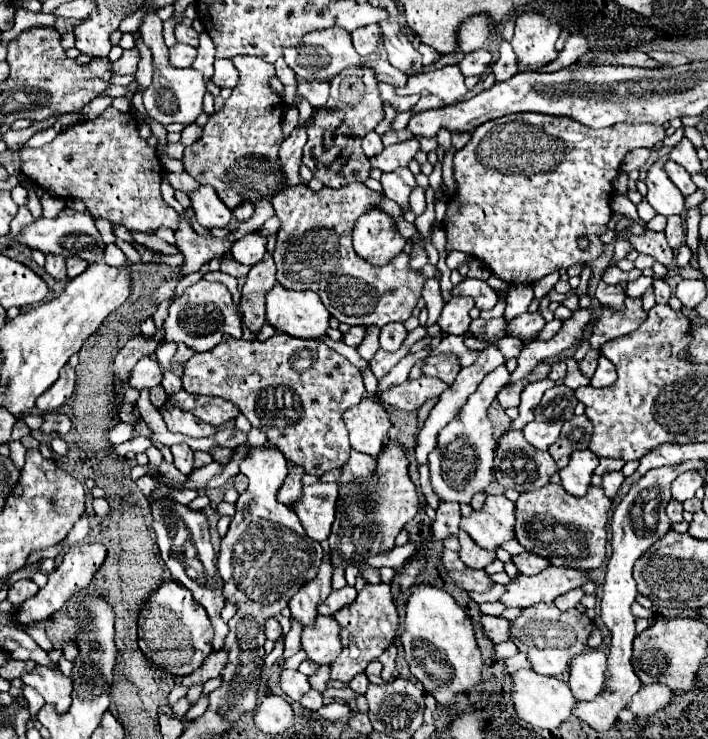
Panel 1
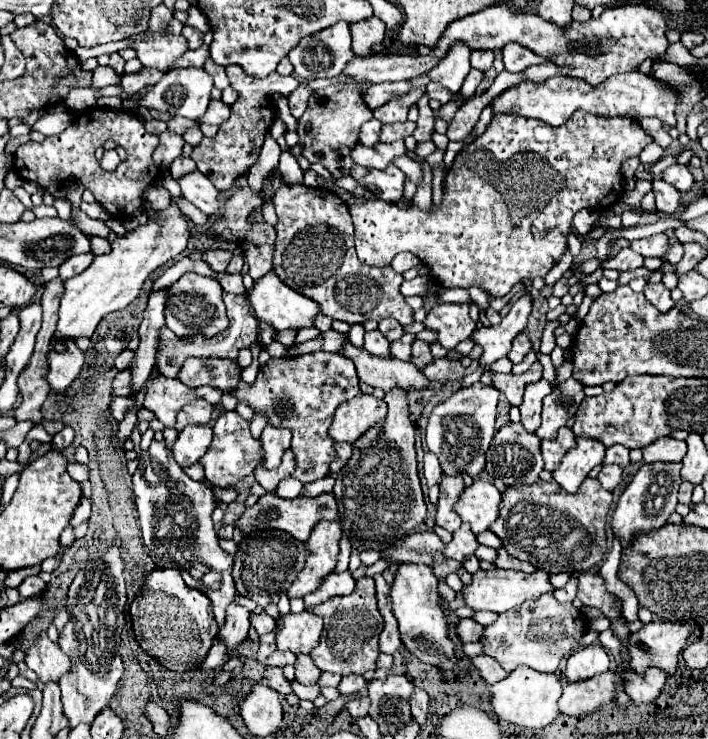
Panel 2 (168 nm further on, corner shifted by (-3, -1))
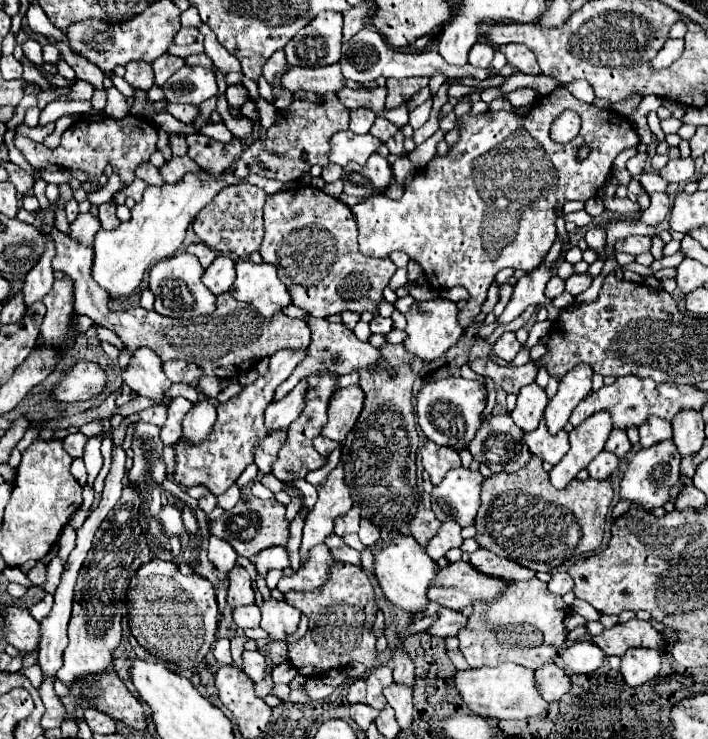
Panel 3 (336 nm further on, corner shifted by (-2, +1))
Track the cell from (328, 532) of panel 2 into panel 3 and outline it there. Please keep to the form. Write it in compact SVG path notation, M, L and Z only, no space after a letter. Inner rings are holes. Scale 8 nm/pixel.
M338 463L326 477L318 489L318 503L308 513L304 523L304 537L300 547L300 557L306 561L308 551L316 543L324 543L328 535L334 533L334 517L344 515L354 505L350 487L344 481L344 469L342 463Z

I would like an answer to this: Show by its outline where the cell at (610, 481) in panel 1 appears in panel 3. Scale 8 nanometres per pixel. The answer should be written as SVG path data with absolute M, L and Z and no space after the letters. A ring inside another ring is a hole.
M604 449L602 453L598 453L598 457L594 457L594 461L590 461L586 469L592 479L608 479L616 469L616 465L618 465L618 457L614 457L614 453Z

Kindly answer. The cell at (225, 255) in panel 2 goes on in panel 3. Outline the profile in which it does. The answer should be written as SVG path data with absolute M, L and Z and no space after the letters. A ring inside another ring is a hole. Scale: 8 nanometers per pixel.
M192 243L192 245L186 247L186 251L192 253L192 255L196 255L196 257L200 259L200 263L202 263L204 269L206 269L206 267L214 261L214 257L216 257L216 251L210 249L210 247L204 245L204 243Z

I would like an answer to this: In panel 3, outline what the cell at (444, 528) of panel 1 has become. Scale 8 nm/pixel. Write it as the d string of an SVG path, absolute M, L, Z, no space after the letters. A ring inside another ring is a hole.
M426 439L426 443L422 445L420 455L422 455L422 465L428 471L432 485L440 485L446 471L462 465L456 449L434 445L434 441L430 441L430 439Z

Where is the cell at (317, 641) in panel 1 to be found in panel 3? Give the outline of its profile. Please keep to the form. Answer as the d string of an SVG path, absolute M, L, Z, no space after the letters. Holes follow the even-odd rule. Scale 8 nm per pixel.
M262 599L256 603L262 611L260 627L274 639L274 641L286 641L290 633L298 629L300 611L290 607L286 601L276 599Z

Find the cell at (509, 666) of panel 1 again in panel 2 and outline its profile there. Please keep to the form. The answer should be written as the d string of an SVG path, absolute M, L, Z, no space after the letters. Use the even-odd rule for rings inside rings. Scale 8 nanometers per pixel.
M479 655L479 657L473 657L471 663L479 669L481 677L487 681L487 683L497 683L499 679L505 679L507 677L507 671L503 671L503 667L499 667L499 663L495 663L491 657L487 655Z

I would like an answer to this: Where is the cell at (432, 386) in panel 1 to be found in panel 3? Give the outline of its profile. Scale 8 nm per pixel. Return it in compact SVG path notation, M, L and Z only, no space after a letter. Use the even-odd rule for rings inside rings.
M304 317L306 325L310 327L312 331L312 343L308 347L308 353L306 357L296 365L294 373L276 389L276 395L274 395L274 401L280 401L286 397L286 393L290 393L298 381L302 377L308 377L310 373L320 373L322 369L330 371L330 373L338 373L338 375L346 375L346 373L352 373L356 369L368 369L368 367L374 367L380 359L380 353L376 347L372 347L370 343L364 343L364 341L358 341L358 337L354 337L354 331L348 329L344 323L330 323L328 319L316 319L316 317Z

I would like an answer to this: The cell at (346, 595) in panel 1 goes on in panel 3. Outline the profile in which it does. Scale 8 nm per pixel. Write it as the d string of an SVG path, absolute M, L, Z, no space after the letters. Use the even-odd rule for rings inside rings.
M324 543L314 545L314 549L310 549L310 557L306 559L306 563L302 563L296 573L282 577L278 583L278 589L282 593L286 593L290 589L294 589L294 591L318 589L328 579L330 561L332 561L330 549Z

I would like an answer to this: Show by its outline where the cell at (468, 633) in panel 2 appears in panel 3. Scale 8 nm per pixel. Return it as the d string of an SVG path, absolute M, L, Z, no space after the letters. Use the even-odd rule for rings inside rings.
M442 607L436 615L438 619L426 629L426 633L434 637L456 637L456 633L466 625L466 617L458 611Z

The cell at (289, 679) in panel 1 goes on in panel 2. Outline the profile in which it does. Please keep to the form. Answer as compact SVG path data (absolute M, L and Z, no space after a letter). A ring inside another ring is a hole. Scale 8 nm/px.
M267 667L267 669L265 669L265 679L269 681L267 685L269 685L271 689L275 689L277 693L281 693L281 695L291 695L291 693L293 693L293 689L291 689L291 683L293 683L293 681L289 681L289 679L283 675L283 669L279 669L279 667Z

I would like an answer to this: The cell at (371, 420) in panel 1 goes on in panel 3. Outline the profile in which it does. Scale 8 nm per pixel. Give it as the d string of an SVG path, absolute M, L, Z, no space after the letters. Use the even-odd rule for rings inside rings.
M350 385L344 389L338 389L334 397L330 399L328 409L328 423L322 429L322 435L334 441L344 441L346 433L354 427L364 403L364 393L358 385Z

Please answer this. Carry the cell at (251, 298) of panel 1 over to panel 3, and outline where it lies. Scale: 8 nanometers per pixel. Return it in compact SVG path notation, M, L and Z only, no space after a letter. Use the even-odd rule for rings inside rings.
M238 183L222 189L194 219L192 229L208 247L220 253L234 253L238 257L250 257L250 253L258 251L264 239L262 227L262 207L266 201L266 193L248 183Z

